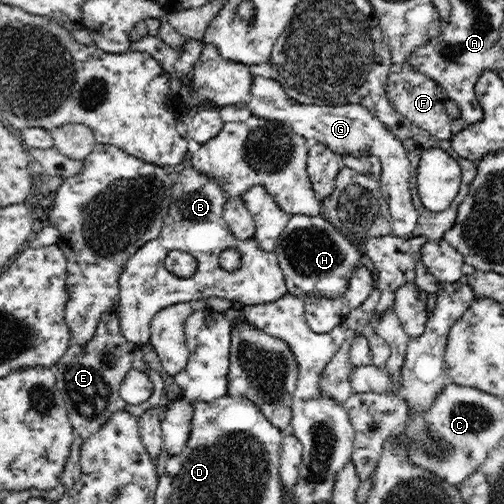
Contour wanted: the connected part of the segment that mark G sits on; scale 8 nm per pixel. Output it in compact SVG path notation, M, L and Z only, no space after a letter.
M254 75L251 79L251 92L247 101L248 110L259 119L270 123L283 124L309 144L320 143L334 154L376 156L380 159L380 182L387 194L389 213L392 219L391 236L402 238L416 228L419 212L411 195L409 180L411 162L408 160L403 142L374 113L360 104L345 104L340 107L327 107L318 104L300 104L288 96L282 85L270 78Z

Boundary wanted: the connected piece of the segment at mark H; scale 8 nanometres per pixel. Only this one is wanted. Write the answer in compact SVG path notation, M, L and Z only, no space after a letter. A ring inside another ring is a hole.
M291 215L286 228L280 233L273 253L279 261L289 294L303 300L310 293L325 298L344 296L347 290L347 281L350 280L355 266L360 265L362 249L358 243L352 242L338 232L338 229L323 216Z

